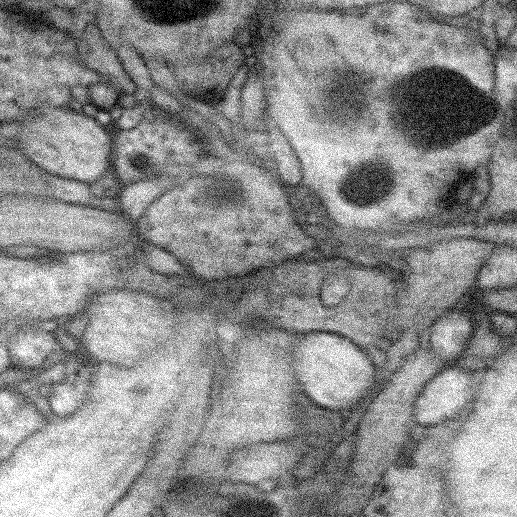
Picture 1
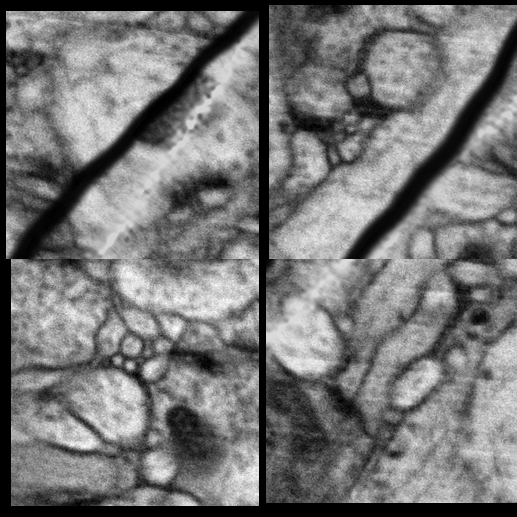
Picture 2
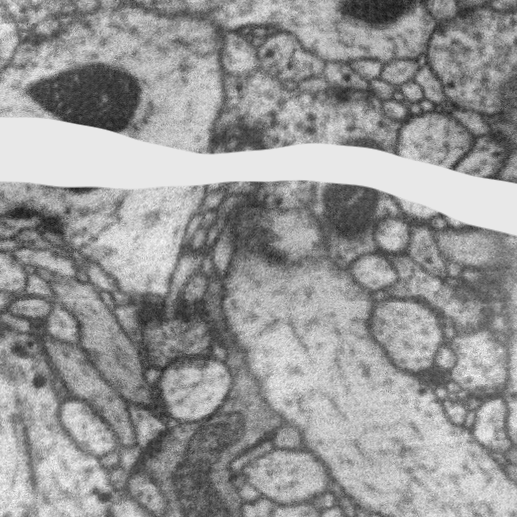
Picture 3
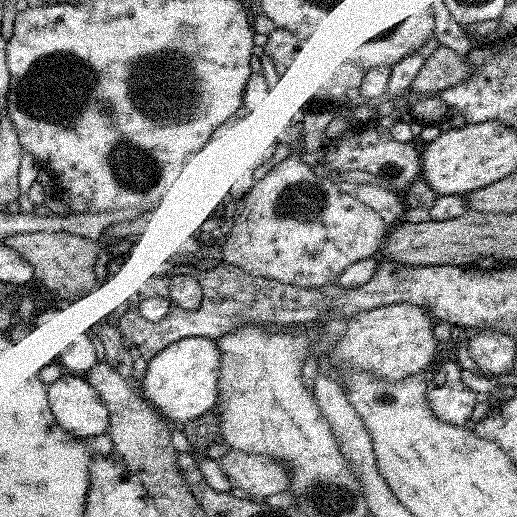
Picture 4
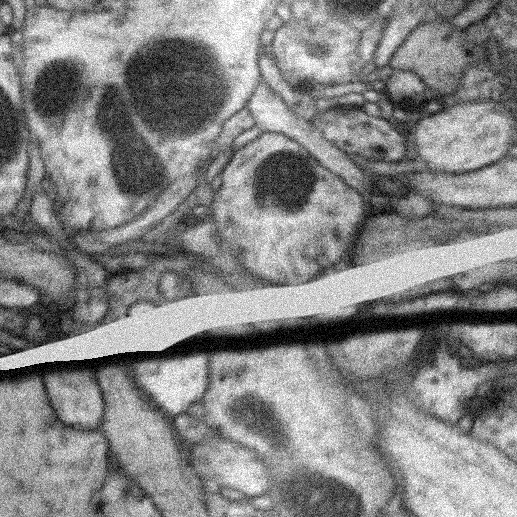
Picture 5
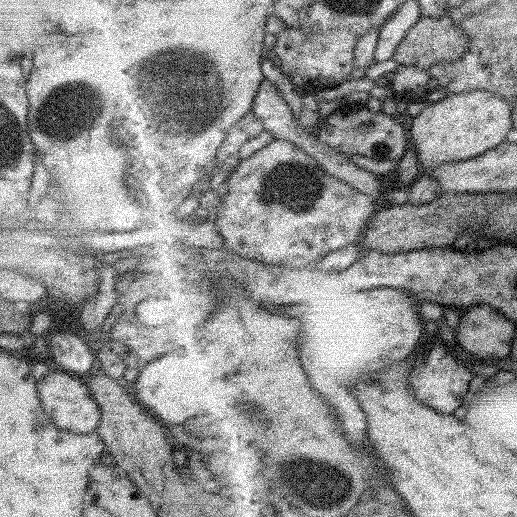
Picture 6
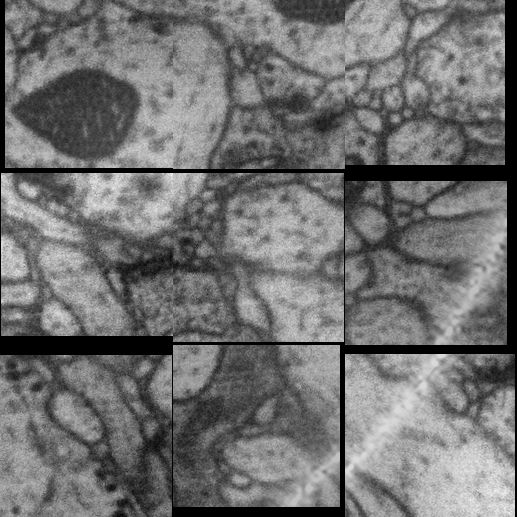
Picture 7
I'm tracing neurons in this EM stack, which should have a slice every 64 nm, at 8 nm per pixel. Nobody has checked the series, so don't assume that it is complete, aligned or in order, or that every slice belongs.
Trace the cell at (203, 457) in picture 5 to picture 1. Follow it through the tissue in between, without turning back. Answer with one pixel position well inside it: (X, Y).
(252, 464)

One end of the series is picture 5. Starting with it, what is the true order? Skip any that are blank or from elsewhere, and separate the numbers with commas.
5, 6, 4, 1, 7, 2, 3

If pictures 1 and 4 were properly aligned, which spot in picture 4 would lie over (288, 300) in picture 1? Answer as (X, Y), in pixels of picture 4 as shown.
(233, 306)

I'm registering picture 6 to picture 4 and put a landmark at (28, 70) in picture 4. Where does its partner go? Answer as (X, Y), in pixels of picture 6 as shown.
(46, 96)

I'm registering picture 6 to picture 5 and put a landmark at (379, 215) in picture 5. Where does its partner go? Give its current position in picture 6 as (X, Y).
(384, 210)

